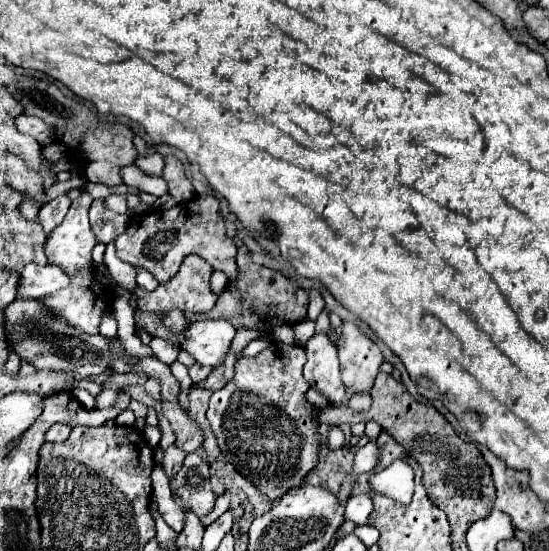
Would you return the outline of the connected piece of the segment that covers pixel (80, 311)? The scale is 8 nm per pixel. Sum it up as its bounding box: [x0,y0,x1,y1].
[44,195,108,335]

